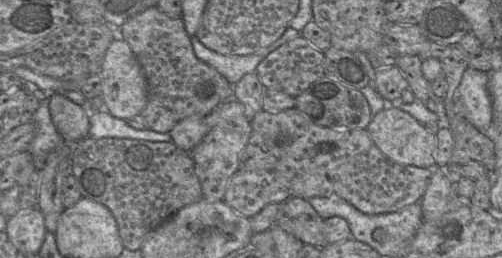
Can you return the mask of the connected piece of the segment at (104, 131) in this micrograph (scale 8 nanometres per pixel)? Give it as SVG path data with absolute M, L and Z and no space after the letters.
M105 105L105 111L91 113L90 128L89 128L88 136L91 138L95 138L95 139L112 137L112 138L146 140L146 141L151 141L151 142L171 142L172 141L170 133L159 133L156 131L152 131L150 129L136 130L136 129L132 128L125 120L113 117L108 111L106 111L106 105Z

